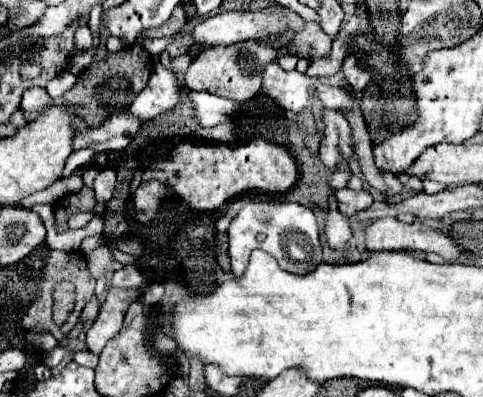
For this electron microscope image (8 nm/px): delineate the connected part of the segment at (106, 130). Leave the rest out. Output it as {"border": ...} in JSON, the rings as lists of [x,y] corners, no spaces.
{"border":[[[130,111],[114,113],[114,117],[102,123],[100,127],[78,131],[74,135],[74,149],[90,147],[98,153],[100,151],[120,151],[132,141],[132,137],[138,133],[142,125],[144,121],[132,115]]]}

